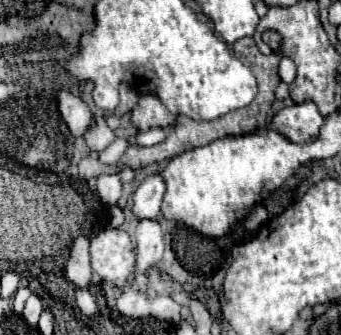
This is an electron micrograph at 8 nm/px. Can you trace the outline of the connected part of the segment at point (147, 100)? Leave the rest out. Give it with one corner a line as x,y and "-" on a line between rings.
143,94
139,96
139,102
131,112
131,122
137,130
149,130
153,126
167,128
175,124
175,116
167,112
163,102
155,94

